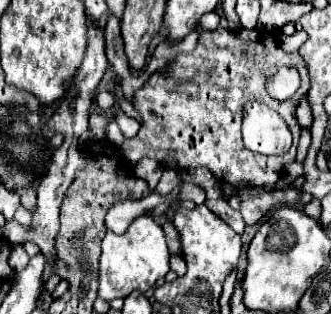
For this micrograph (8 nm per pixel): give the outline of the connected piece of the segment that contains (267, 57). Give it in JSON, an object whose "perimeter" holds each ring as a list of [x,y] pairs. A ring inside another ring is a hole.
{"perimeter":[[[218,28],[218,30],[212,30],[212,32],[204,30],[200,34],[198,46],[192,54],[178,54],[174,60],[168,62],[166,68],[154,72],[148,78],[148,82],[140,90],[134,92],[132,106],[142,116],[140,132],[134,138],[124,140],[118,146],[118,150],[120,150],[120,154],[122,154],[122,158],[128,166],[136,166],[138,160],[150,158],[150,160],[156,160],[160,166],[172,168],[172,170],[192,170],[192,168],[198,168],[198,166],[206,166],[222,184],[230,184],[230,186],[242,188],[242,190],[254,188],[254,186],[264,186],[264,184],[276,184],[278,178],[282,176],[284,168],[296,160],[296,146],[298,146],[298,138],[300,138],[300,132],[302,132],[302,128],[296,120],[296,106],[298,106],[300,96],[304,96],[308,92],[308,86],[310,86],[308,70],[304,68],[300,54],[298,52],[284,52],[272,32],[262,30],[262,28],[236,30],[236,32],[230,32],[226,28]],[[282,66],[298,66],[300,78],[302,78],[298,92],[290,100],[284,100],[284,102],[274,100],[266,90],[268,78],[274,72],[278,72]],[[248,100],[258,100],[258,102],[270,106],[290,126],[292,136],[294,136],[294,144],[284,156],[260,158],[260,154],[248,152],[246,146],[242,144],[240,122],[242,122],[244,102],[248,102]]]}

